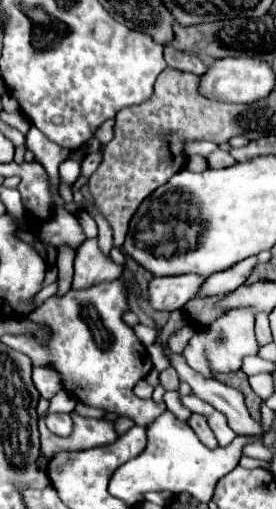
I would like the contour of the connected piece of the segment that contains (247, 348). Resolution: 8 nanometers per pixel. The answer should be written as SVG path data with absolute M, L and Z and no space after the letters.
M233 308L225 316L217 318L207 332L195 332L195 336L189 340L187 348L183 350L183 356L187 364L203 372L205 376L213 376L213 372L235 372L241 368L245 356L257 356L259 344L253 332L255 324L255 308Z

